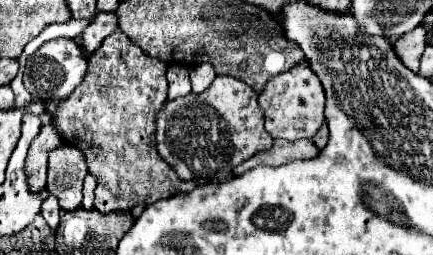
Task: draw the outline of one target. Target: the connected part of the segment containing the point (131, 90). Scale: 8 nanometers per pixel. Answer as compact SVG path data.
M121 31L111 33L103 45L89 57L87 77L83 85L65 101L47 101L47 111L53 113L57 131L67 143L73 143L85 153L89 173L97 177L95 209L109 213L115 209L129 211L135 205L149 205L167 199L181 191L195 189L193 181L181 181L177 173L159 157L155 147L155 117L167 101L167 61L143 53Z

